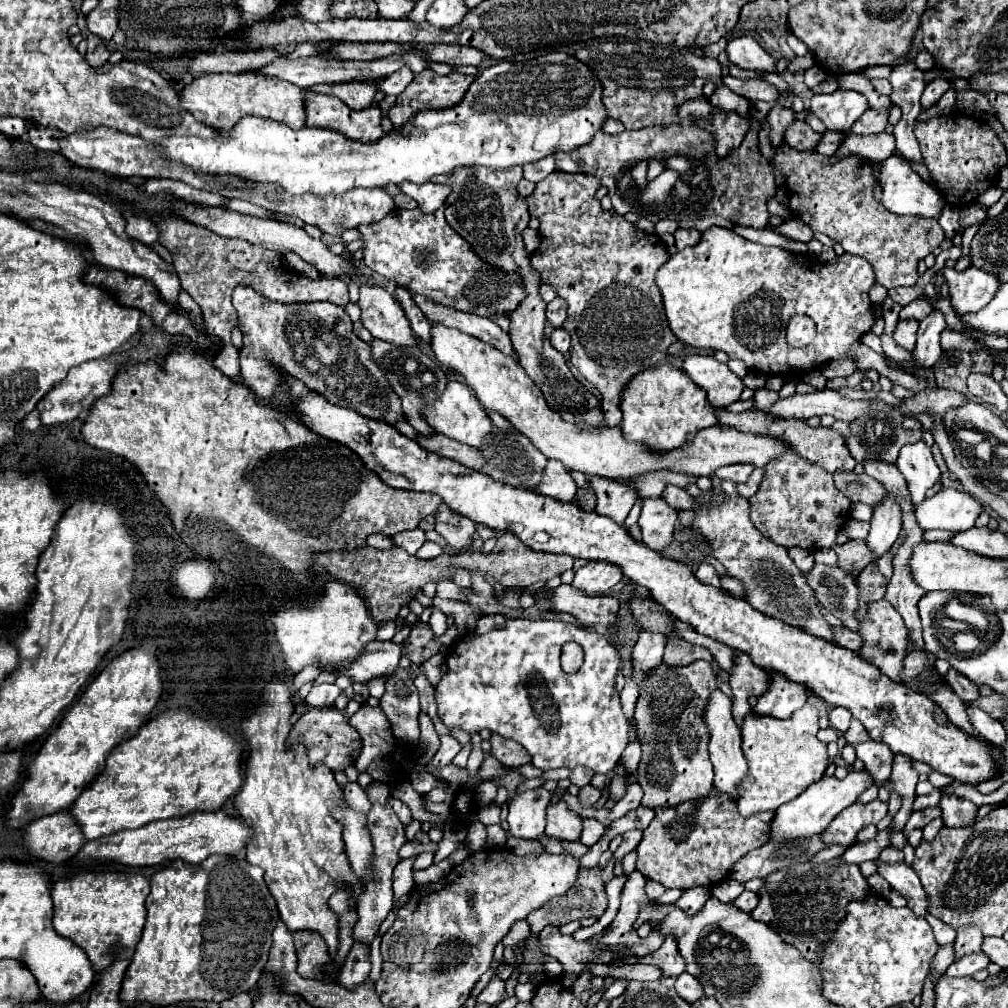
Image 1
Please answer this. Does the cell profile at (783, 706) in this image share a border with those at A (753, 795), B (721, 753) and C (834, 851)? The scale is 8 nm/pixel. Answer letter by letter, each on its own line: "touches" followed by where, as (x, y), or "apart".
A: touches (775, 717)
B: apart
C: apart

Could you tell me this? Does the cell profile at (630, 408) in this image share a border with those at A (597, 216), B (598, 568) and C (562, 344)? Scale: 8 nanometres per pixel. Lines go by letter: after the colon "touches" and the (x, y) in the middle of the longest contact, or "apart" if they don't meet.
A: touches (627, 384)
B: apart
C: apart

